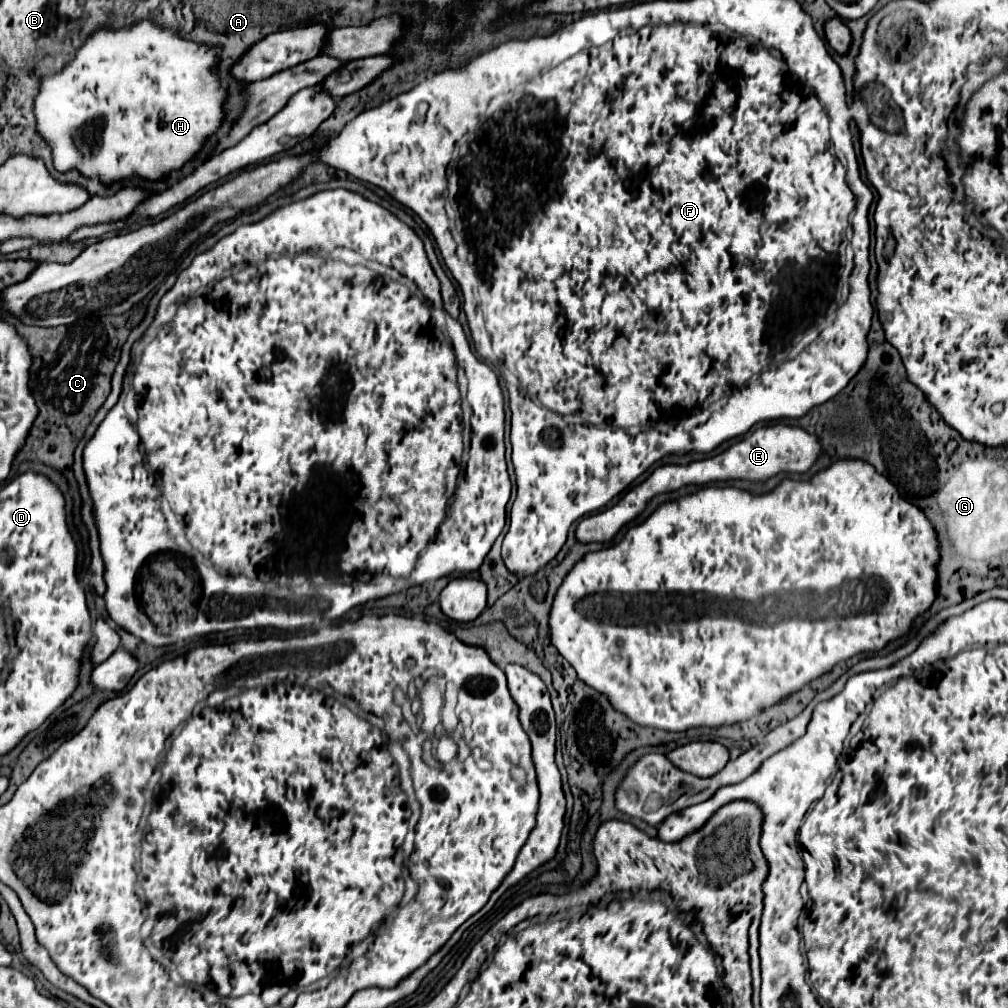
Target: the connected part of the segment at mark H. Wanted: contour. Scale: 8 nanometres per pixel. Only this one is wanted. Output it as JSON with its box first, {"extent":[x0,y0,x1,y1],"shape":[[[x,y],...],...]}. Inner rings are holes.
{"extent":[36,21,226,185],"shape":[[[150,21],[130,29],[92,33],[62,73],[42,79],[36,97],[38,131],[52,147],[54,167],[62,173],[74,167],[88,177],[98,175],[108,185],[130,175],[162,179],[172,169],[180,169],[222,121],[226,85],[212,73],[216,53],[218,49],[184,41],[178,33],[160,29]]]}

